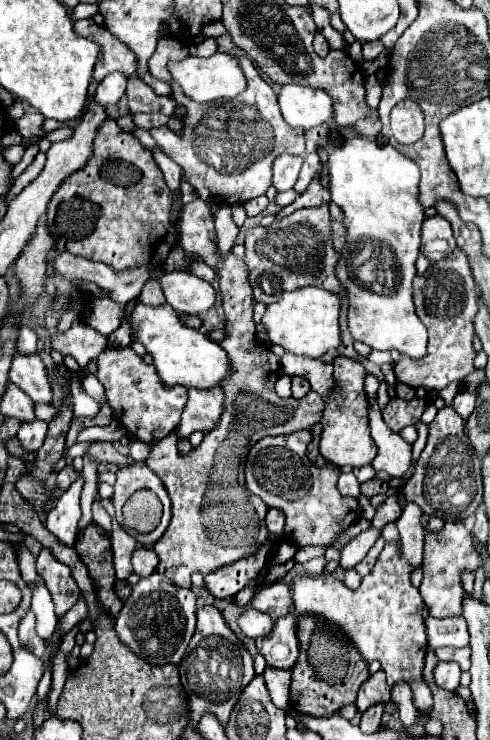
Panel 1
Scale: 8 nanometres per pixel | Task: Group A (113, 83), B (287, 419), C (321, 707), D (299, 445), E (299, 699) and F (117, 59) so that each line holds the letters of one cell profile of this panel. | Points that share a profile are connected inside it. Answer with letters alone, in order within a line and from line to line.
A
B
C E
D
F

